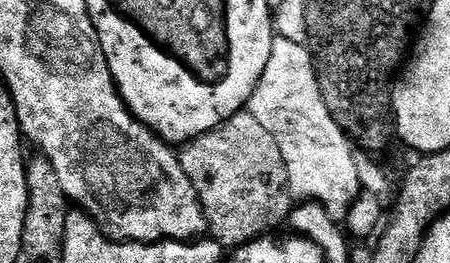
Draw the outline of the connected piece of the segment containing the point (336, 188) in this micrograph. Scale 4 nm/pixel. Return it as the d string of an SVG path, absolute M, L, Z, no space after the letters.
M274 35L271 46L271 58L267 62L267 70L263 70L263 78L259 78L259 86L251 94L247 111L267 129L267 134L279 142L279 150L283 150L283 162L289 171L289 194L297 202L318 204L327 212L332 220L345 222L352 204L363 191L359 182L359 170L355 170L357 152L352 140L331 118L331 110L327 110L327 102L323 102L323 94L319 90L319 82L313 65L313 55L308 47L299 42L291 42L290 38Z

